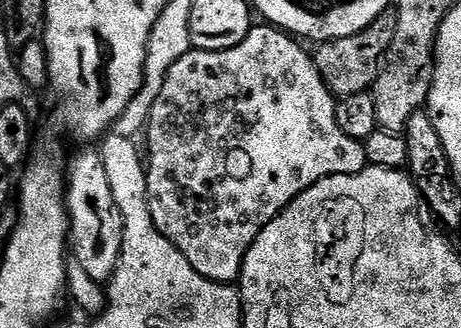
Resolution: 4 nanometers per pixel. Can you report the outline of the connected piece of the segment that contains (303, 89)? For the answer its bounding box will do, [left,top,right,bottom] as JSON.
[144,24,368,283]

